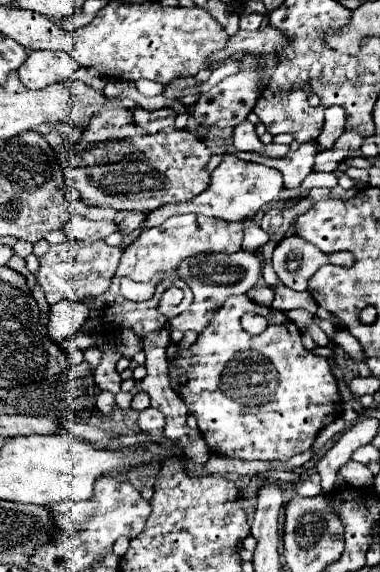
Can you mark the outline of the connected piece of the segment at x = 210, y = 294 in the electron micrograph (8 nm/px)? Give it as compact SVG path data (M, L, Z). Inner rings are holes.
M237 251L231 255L215 255L215 253L203 253L203 255L193 255L183 259L177 271L179 279L183 279L189 289L195 295L195 301L191 303L189 311L181 313L179 317L169 321L169 329L181 329L181 331L195 331L197 335L203 333L203 329L209 325L209 317L223 307L225 299L231 295L243 295L247 293L257 281L261 279L261 261L255 253L249 251ZM225 265L225 269L221 267Z

